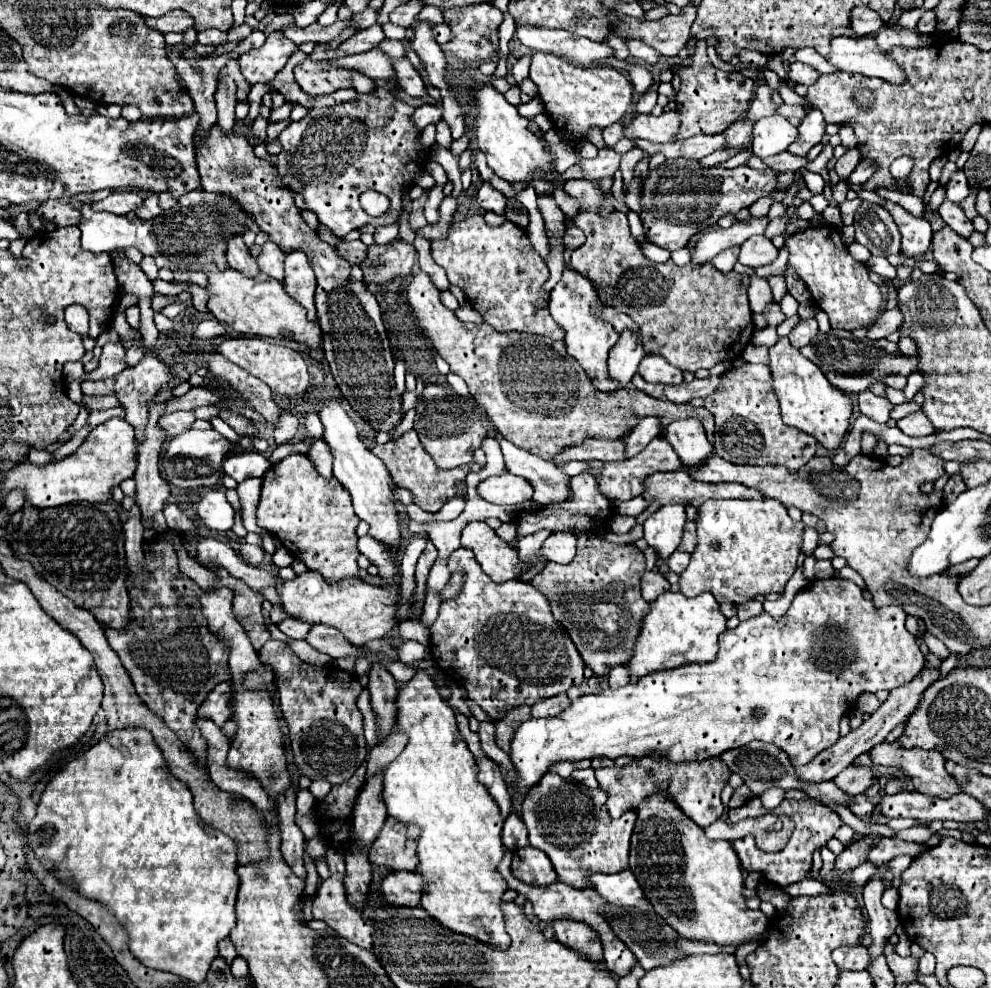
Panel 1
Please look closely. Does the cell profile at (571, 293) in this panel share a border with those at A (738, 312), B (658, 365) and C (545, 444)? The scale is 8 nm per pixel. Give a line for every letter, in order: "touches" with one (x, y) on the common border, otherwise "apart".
A: touches (584, 275)
B: apart
C: touches (585, 370)

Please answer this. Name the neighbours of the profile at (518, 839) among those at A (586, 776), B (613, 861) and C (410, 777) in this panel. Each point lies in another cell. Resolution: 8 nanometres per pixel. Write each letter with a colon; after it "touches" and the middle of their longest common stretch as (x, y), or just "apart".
A: apart
B: touches (526, 828)
C: touches (501, 833)

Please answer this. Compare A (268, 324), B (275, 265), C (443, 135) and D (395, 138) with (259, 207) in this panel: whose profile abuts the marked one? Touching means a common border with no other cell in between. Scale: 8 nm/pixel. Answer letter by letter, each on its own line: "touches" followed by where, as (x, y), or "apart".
A: touches (320, 331)
B: touches (277, 246)
C: apart
D: touches (277, 175)

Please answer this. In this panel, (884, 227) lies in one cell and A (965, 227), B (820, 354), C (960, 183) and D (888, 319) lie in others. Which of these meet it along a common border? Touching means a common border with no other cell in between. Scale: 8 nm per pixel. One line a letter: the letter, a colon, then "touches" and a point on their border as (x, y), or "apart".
A: apart
B: apart
C: apart
D: apart

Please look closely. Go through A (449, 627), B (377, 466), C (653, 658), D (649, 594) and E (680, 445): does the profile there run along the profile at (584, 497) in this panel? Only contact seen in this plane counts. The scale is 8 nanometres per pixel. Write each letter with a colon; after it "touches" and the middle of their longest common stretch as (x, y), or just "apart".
A: touches (559, 622)
B: apart
C: touches (637, 634)
D: touches (640, 589)
E: apart

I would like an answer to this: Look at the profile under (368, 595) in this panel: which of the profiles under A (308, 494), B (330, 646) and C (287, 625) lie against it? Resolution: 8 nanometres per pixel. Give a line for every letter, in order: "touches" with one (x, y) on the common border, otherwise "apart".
A: touches (328, 582)
B: touches (339, 632)
C: touches (300, 620)

